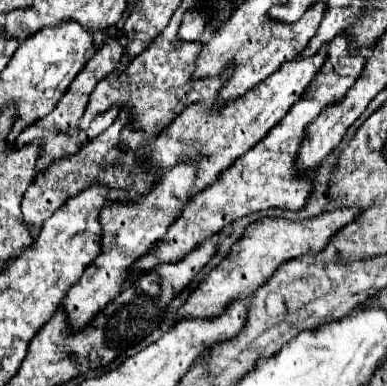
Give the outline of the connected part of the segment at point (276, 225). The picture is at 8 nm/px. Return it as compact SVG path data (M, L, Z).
M337 208L331 212L323 212L313 218L305 220L287 220L287 218L261 218L253 222L243 238L233 244L229 256L215 266L207 278L191 292L189 300L179 308L179 318L189 316L205 316L213 318L215 314L221 314L223 306L235 298L241 298L243 294L249 294L257 290L257 286L275 274L275 270L303 254L315 254L323 250L329 240L347 224L351 224L359 214L359 208Z

